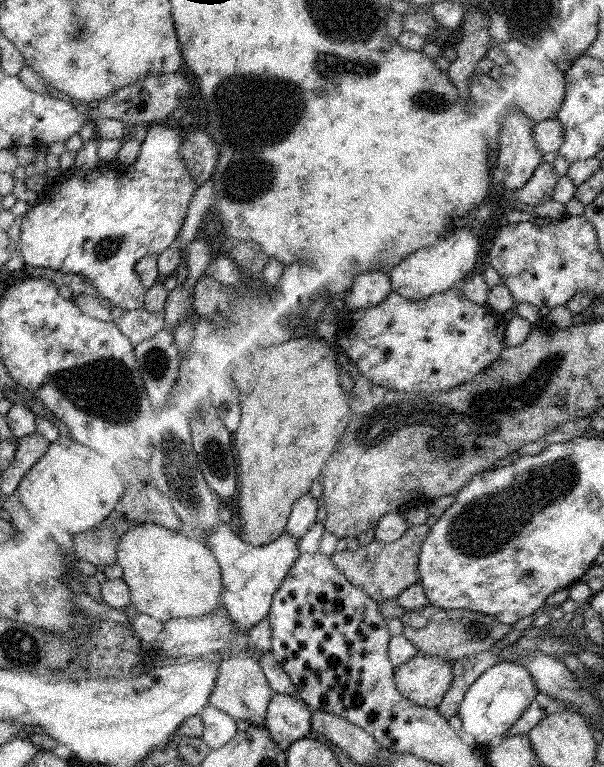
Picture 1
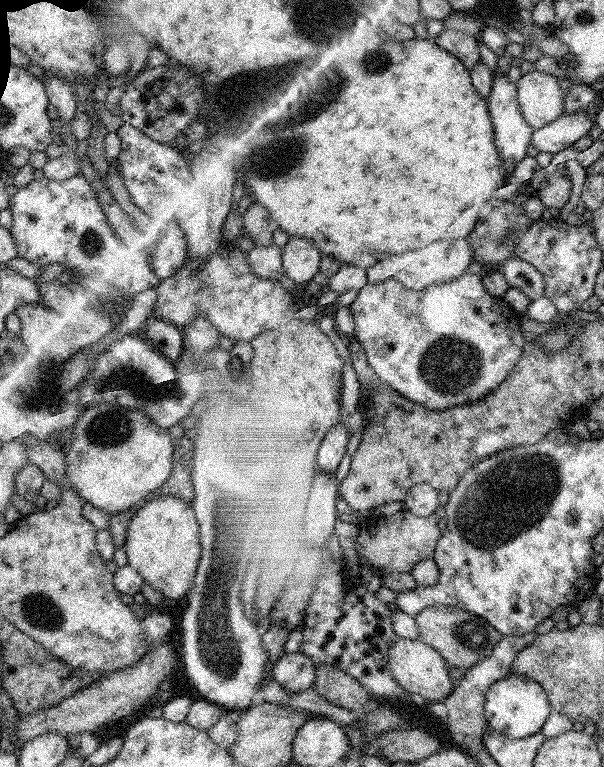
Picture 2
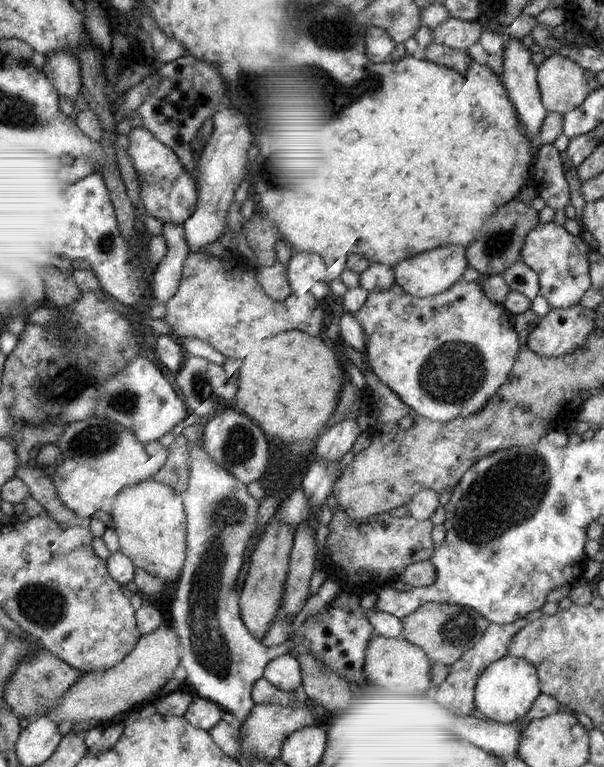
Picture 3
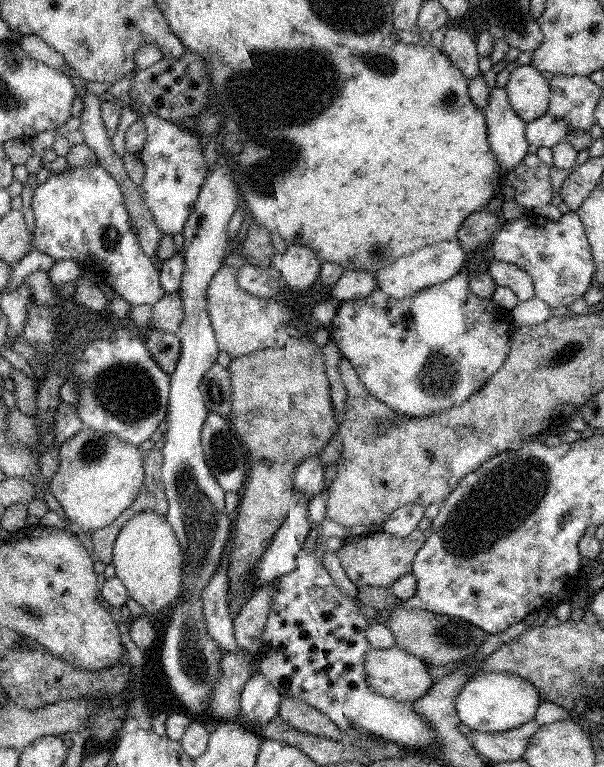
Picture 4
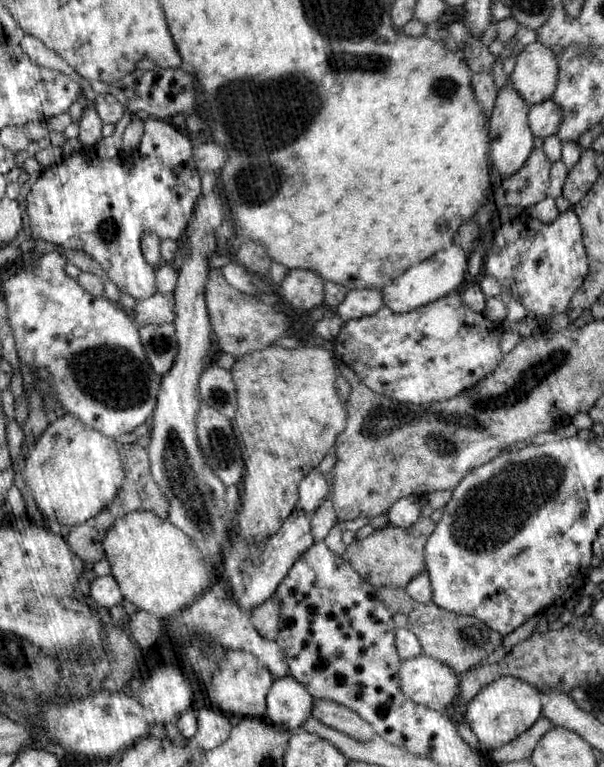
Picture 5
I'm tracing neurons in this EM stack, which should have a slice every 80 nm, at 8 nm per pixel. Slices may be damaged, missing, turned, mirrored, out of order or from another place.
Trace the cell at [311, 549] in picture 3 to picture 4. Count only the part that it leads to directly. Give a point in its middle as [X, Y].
[248, 625]

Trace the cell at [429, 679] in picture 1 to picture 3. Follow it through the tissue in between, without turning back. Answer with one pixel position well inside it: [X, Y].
[396, 666]

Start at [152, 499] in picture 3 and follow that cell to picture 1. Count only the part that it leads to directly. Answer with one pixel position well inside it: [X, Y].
[174, 576]

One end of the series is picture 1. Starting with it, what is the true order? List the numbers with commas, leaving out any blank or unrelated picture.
1, 5, 4, 2, 3

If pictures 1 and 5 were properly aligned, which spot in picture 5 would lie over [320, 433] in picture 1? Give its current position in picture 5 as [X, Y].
[322, 427]

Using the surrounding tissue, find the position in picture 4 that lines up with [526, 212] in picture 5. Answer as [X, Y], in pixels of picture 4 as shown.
[529, 212]

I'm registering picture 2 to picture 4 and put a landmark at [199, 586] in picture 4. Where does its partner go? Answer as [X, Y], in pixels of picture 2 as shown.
[227, 578]

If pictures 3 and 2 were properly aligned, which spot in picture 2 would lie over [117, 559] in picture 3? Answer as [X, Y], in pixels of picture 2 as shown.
[126, 568]

